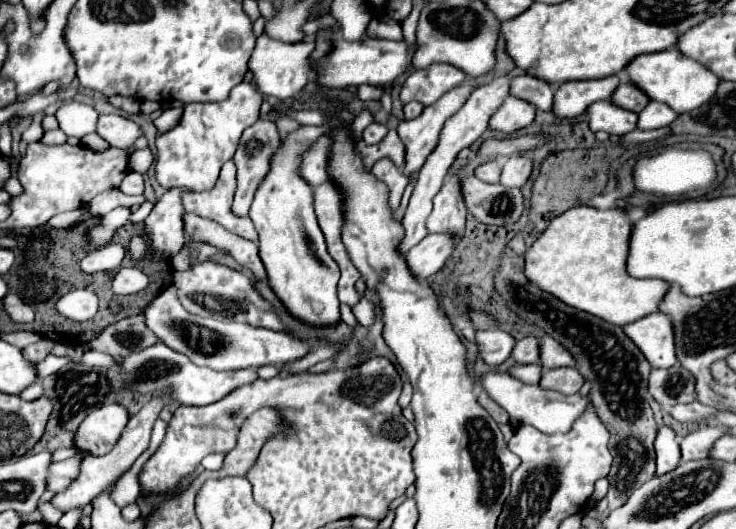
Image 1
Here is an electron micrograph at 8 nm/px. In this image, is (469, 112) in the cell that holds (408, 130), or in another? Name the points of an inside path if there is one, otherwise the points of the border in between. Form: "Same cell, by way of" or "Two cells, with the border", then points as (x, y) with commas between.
Two cells, with the border (416, 173), (422, 168), (429, 154), (438, 146), (438, 141), (446, 121), (460, 110), (460, 107), (464, 105), (468, 97), (479, 87)

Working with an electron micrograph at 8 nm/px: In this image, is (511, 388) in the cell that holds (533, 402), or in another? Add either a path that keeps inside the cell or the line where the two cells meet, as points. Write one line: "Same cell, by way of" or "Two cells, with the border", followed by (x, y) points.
Same cell, by way of (517, 403)

